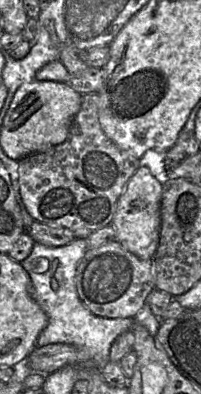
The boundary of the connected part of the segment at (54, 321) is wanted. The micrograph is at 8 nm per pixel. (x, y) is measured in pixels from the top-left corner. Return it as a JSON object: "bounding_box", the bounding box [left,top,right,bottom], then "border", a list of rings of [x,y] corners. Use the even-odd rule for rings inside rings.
{"bounding_box":[21,239,134,369],"border":[[[76,239],[67,245],[49,247],[35,243],[30,255],[21,262],[30,275],[31,295],[47,316],[47,325],[40,332],[36,346],[53,343],[70,344],[88,354],[88,363],[102,369],[109,362],[109,350],[115,339],[131,330],[134,318],[106,318],[93,314],[81,301],[76,288],[77,266],[88,250],[86,239]],[[39,258],[49,262],[46,272],[38,273],[36,263]]]}

